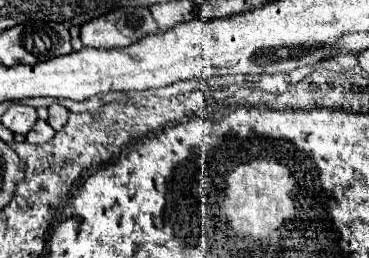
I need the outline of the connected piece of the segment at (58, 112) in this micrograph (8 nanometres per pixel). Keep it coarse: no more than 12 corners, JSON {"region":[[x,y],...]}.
{"region":[[62,104],[50,106],[48,124],[60,130],[68,120],[68,110]]}

